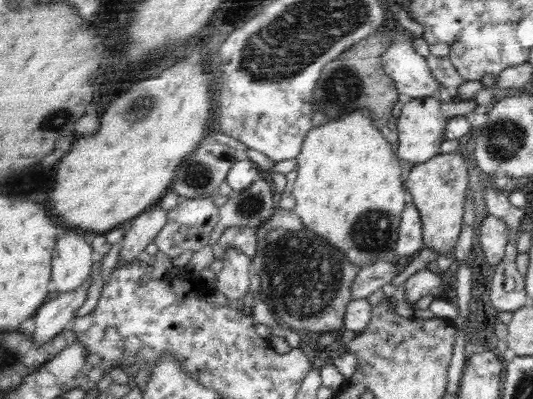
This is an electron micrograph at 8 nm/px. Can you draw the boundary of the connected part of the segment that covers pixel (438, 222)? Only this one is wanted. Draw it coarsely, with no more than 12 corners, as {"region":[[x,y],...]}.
{"region":[[468,160],[416,164],[407,179],[425,243],[450,254],[464,230]]}

